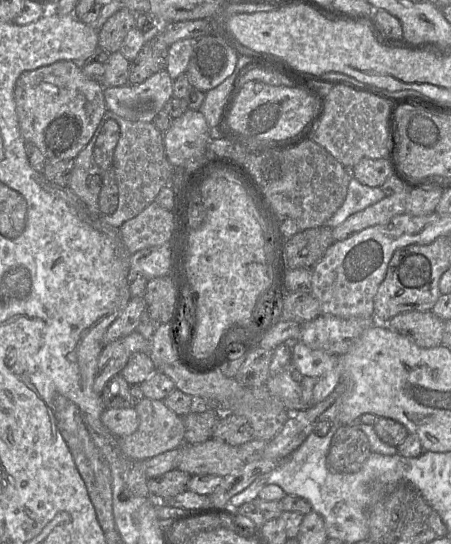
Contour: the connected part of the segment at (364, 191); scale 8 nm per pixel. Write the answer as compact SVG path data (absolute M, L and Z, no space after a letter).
M352 177L344 203L323 226L334 228L342 224L351 215L364 210L385 197L386 195L380 187L369 187Z

